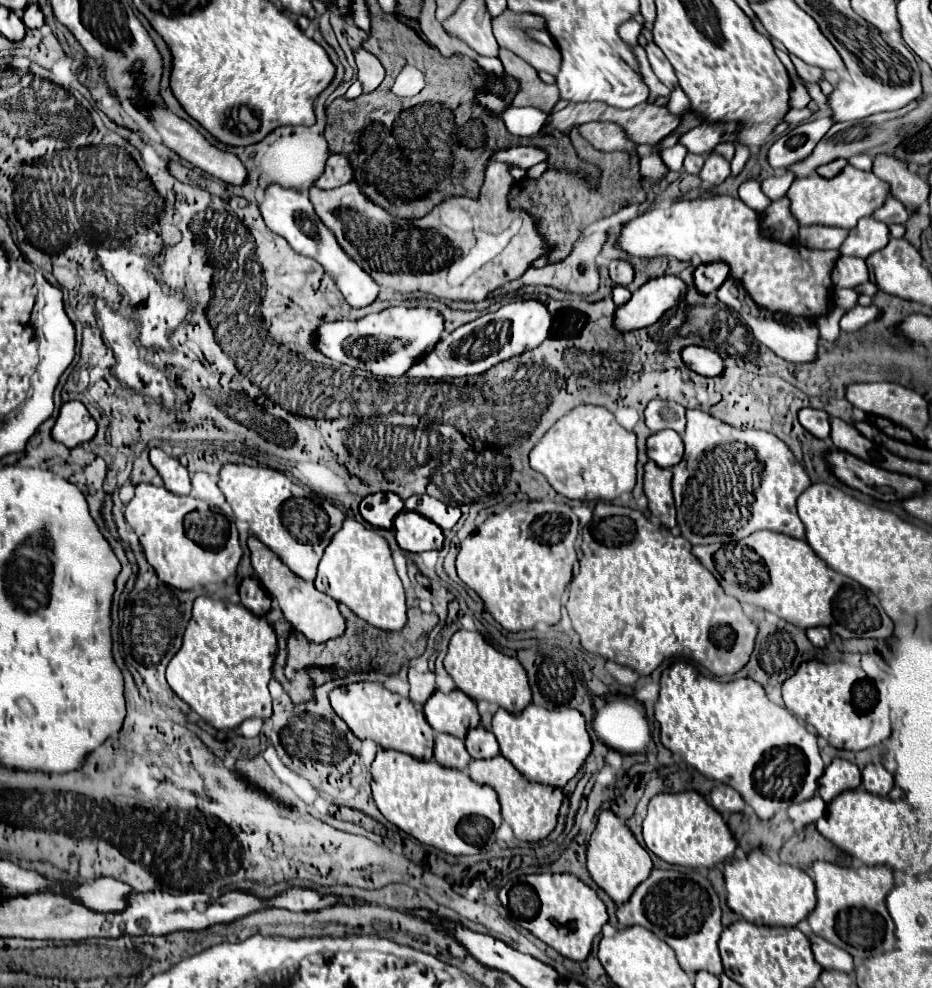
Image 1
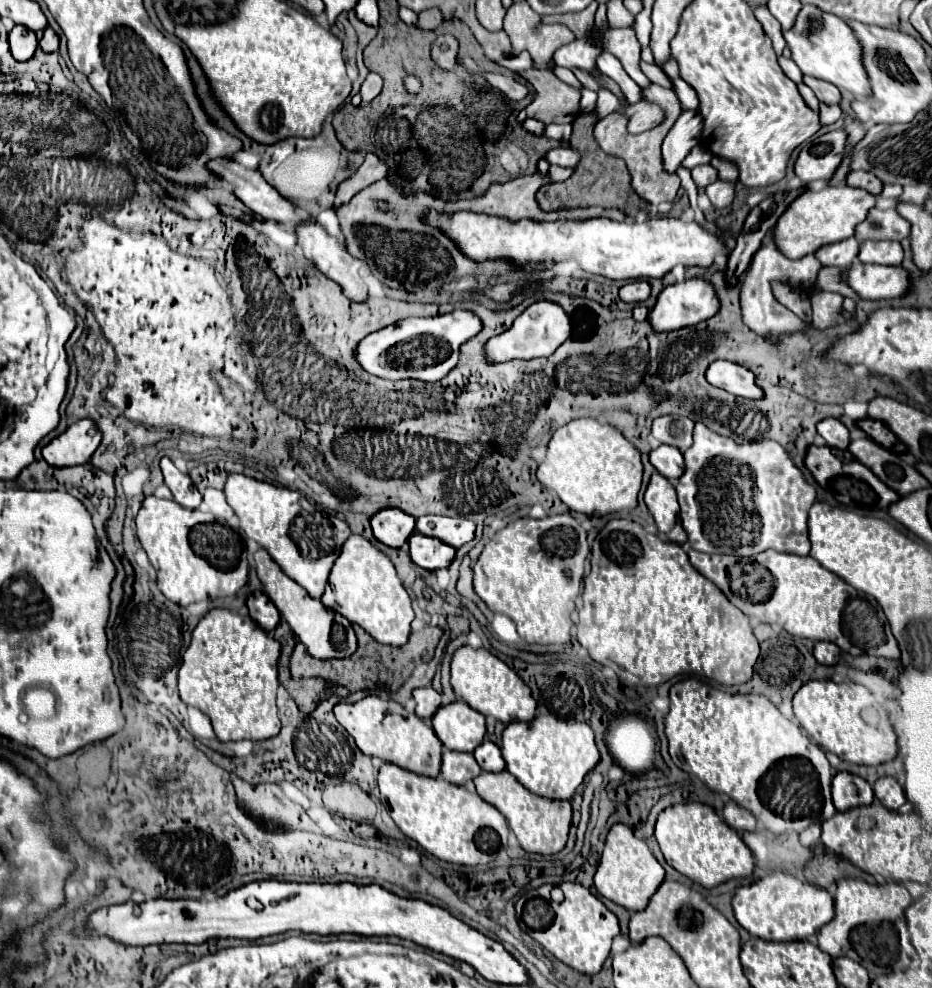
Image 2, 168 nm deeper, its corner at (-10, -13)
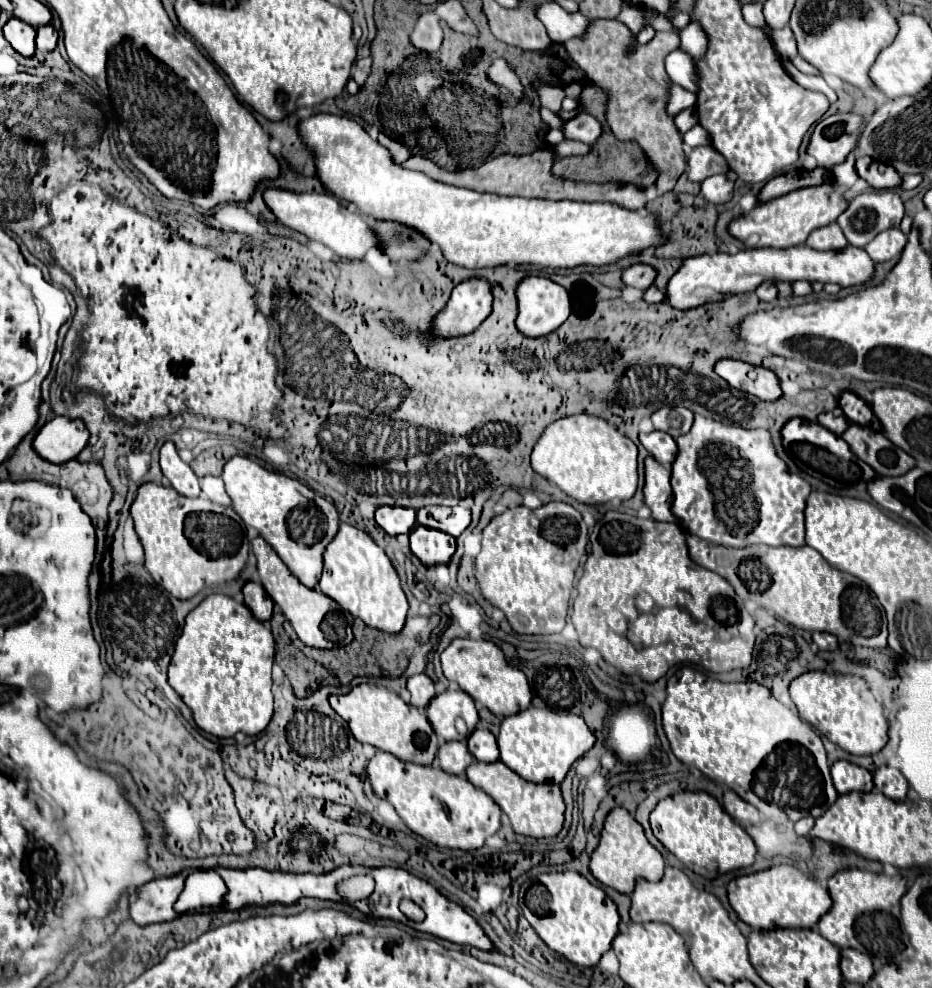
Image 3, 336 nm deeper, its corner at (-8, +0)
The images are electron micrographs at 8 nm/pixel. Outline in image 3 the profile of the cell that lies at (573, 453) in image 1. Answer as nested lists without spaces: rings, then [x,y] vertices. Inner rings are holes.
[[[587,414],[567,416],[545,428],[543,436],[533,446],[531,468],[539,476],[555,482],[567,496],[583,504],[605,504],[613,498],[629,500],[637,488],[637,446],[627,436],[617,432],[617,428],[613,428],[601,418],[587,416]]]

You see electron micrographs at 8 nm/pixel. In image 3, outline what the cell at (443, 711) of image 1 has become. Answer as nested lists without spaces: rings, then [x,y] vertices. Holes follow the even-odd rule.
[[[445,690],[427,706],[427,720],[433,726],[433,730],[445,738],[445,740],[465,740],[479,722],[479,714],[475,708],[475,702],[467,696],[463,690]],[[463,718],[467,722],[467,734],[461,736],[455,730],[455,720]]]

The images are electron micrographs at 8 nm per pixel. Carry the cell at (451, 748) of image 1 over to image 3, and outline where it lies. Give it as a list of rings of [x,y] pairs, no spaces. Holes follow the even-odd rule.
[[[441,742],[441,746],[439,746],[439,766],[447,774],[461,776],[471,762],[473,762],[473,756],[469,754],[465,742]]]

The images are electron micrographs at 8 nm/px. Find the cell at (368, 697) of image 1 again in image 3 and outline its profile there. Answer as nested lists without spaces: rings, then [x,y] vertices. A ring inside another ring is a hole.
[[[359,684],[345,696],[331,696],[329,702],[331,708],[349,724],[351,734],[361,744],[371,744],[407,762],[417,762],[425,766],[433,764],[437,756],[437,736],[431,724],[423,714],[417,712],[417,708],[403,702],[395,692],[379,686]]]

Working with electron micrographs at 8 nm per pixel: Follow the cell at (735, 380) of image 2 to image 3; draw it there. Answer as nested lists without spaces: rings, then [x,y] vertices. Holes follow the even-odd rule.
[[[719,360],[715,366],[715,372],[721,378],[725,378],[733,388],[753,394],[759,400],[773,402],[783,396],[779,378],[767,368],[751,366],[747,362],[739,362],[739,360]]]

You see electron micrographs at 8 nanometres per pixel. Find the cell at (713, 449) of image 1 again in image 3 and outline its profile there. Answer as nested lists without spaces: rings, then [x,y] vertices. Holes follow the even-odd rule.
[[[697,414],[691,430],[677,438],[677,446],[679,454],[671,468],[671,512],[685,532],[725,548],[745,548],[749,544],[805,546],[803,510],[811,486],[801,475],[787,470],[785,462],[775,454],[771,436],[765,428],[747,430],[741,426],[727,426]]]

